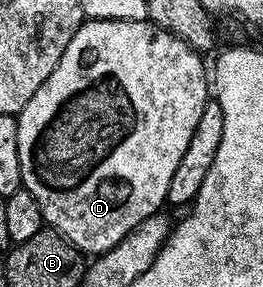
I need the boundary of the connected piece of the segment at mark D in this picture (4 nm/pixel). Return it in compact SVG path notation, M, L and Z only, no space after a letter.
M87 20L73 34L69 46L65 46L65 54L61 54L61 62L41 82L41 90L29 98L29 102L19 112L17 117L17 154L21 158L21 178L23 187L37 198L37 206L41 206L43 223L48 229L61 233L64 238L80 252L94 258L103 252L108 252L125 234L133 231L141 222L145 222L155 212L164 207L169 190L169 182L177 171L177 165L185 155L185 149L193 139L193 130L197 130L205 106L209 102L209 72L203 69L204 57L195 49L190 48L181 38L169 34L163 28L158 28L150 20L129 22L128 20Z

